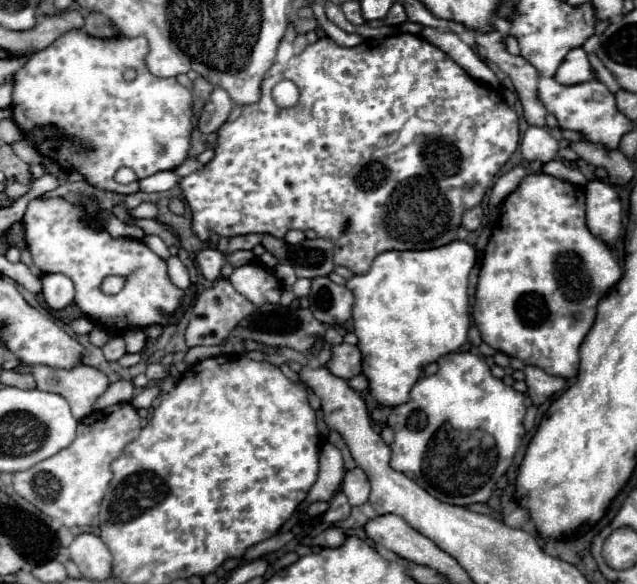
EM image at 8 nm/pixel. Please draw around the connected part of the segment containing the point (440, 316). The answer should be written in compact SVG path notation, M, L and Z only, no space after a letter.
M453 241L449 245L423 251L385 251L373 261L369 273L355 275L345 283L355 295L353 327L355 335L359 337L357 347L363 355L361 373L369 379L369 393L379 405L395 407L407 403L409 391L421 377L423 369L429 363L435 363L441 355L457 351L467 341L467 277L473 269L475 257L475 247L465 241Z

